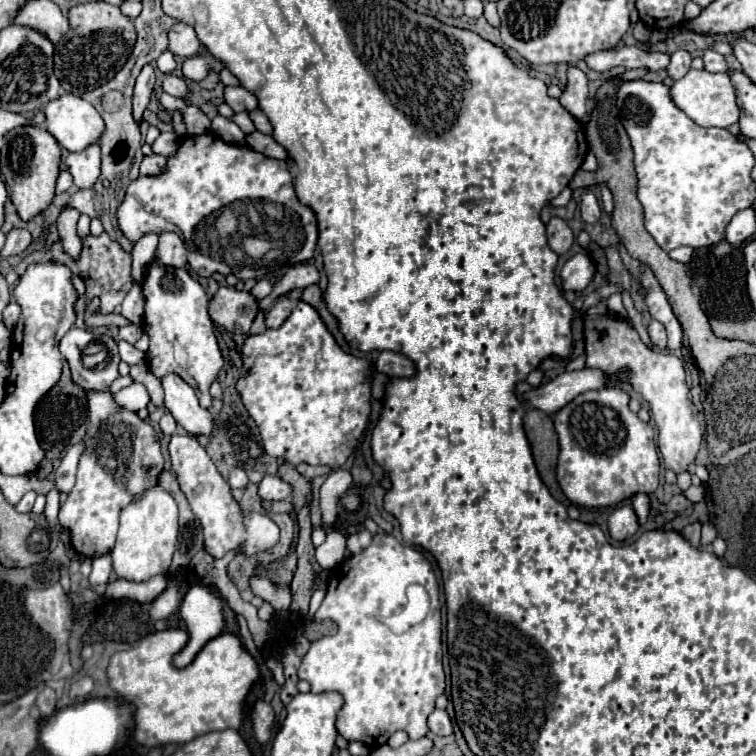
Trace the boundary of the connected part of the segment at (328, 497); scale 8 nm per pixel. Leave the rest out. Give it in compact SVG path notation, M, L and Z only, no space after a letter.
M340 468L340 470L334 470L324 482L324 486L320 488L320 508L322 508L324 524L332 524L336 520L338 500L346 494L350 484L352 484L352 474Z

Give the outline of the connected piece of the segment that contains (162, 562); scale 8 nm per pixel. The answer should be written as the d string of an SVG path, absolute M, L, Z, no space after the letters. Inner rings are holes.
M152 486L130 502L120 512L120 530L118 540L112 550L112 568L120 578L142 582L156 574L164 574L170 568L172 554L176 550L178 538L178 508L174 498L160 486Z

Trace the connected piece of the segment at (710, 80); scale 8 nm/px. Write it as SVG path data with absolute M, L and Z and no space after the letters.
M690 70L684 78L676 80L670 86L670 96L674 104L688 116L692 118L698 126L710 128L730 128L738 122L740 108L736 106L736 90L730 82L730 76L726 72L722 74L710 74L706 70Z

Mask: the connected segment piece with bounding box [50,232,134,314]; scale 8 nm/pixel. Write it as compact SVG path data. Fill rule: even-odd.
M106 232L102 236L98 236L98 238L88 236L82 242L84 242L84 248L82 248L82 258L78 262L74 262L68 254L62 252L60 242L54 244L52 250L50 250L52 260L60 262L60 264L66 264L72 270L72 274L82 276L84 282L86 282L86 296L88 298L98 296L100 298L100 312L110 314L122 304L122 300L126 298L128 290L132 288L132 282L134 282L132 280L132 254L124 252L122 246L116 240L112 240Z

